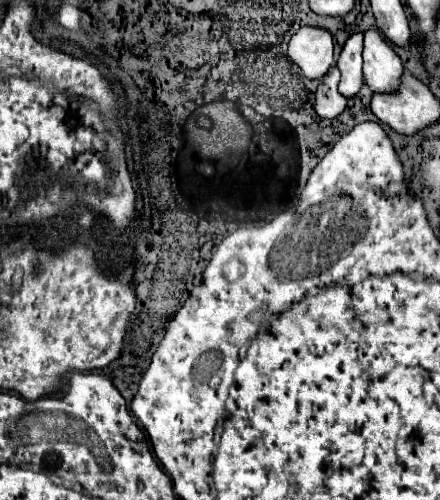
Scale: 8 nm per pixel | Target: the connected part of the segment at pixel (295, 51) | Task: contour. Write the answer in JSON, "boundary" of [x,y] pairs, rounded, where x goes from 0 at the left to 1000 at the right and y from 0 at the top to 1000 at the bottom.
{"boundary":[[[682,56],[655,84],[655,120],[682,136],[700,160],[732,156],[755,132],[755,68],[736,56]]]}

